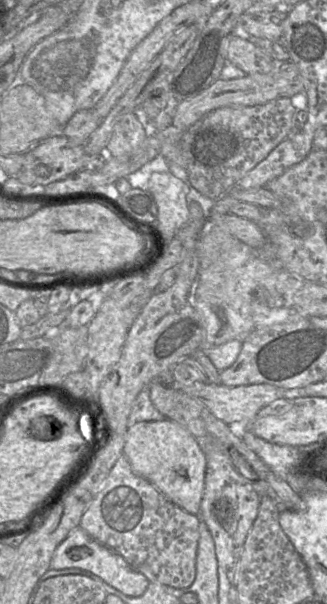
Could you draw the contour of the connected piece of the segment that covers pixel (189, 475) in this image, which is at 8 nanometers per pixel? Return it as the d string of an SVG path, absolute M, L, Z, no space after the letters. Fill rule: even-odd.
M173 420L143 421L129 427L123 455L133 471L189 514L199 515L204 492L206 455L192 434Z

